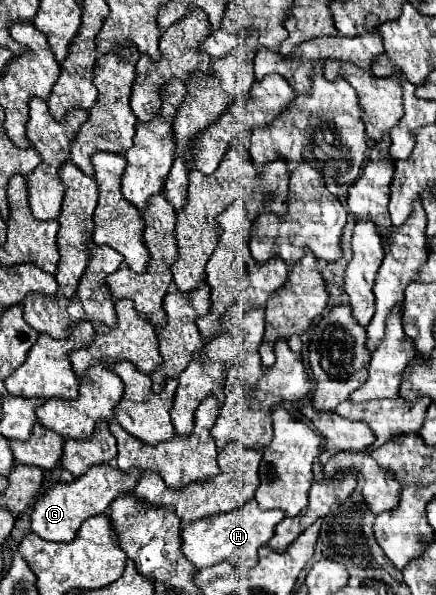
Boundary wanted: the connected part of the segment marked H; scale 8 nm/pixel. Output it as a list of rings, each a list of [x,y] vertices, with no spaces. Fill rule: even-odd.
[[[250,499],[242,507],[228,511],[224,515],[210,515],[210,517],[198,519],[196,523],[186,523],[182,529],[182,539],[184,539],[182,553],[198,569],[214,565],[212,567],[216,567],[216,575],[220,577],[228,575],[234,567],[251,569],[250,567],[254,567],[256,557],[258,557],[258,547],[270,541],[270,537],[274,535],[274,527],[284,517],[286,513],[282,509],[260,509],[256,499]],[[235,557],[240,557],[242,563],[237,563]]]

